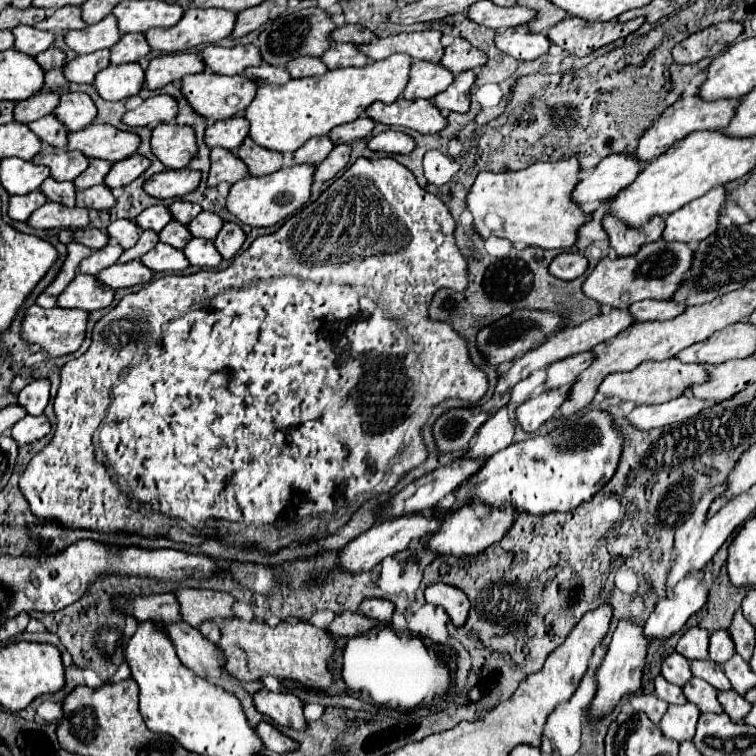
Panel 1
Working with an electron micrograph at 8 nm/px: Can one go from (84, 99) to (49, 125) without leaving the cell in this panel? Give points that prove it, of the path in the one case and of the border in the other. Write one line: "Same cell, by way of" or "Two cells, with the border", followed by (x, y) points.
Two cells, with the border (53, 113), (56, 115), (56, 118), (60, 119), (60, 122), (62, 122), (62, 124), (66, 127), (66, 130), (69, 132)

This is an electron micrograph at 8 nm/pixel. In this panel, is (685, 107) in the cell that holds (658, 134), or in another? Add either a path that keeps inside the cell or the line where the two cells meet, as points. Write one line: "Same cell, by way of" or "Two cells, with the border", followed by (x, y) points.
Same cell, by way of (675, 123)

